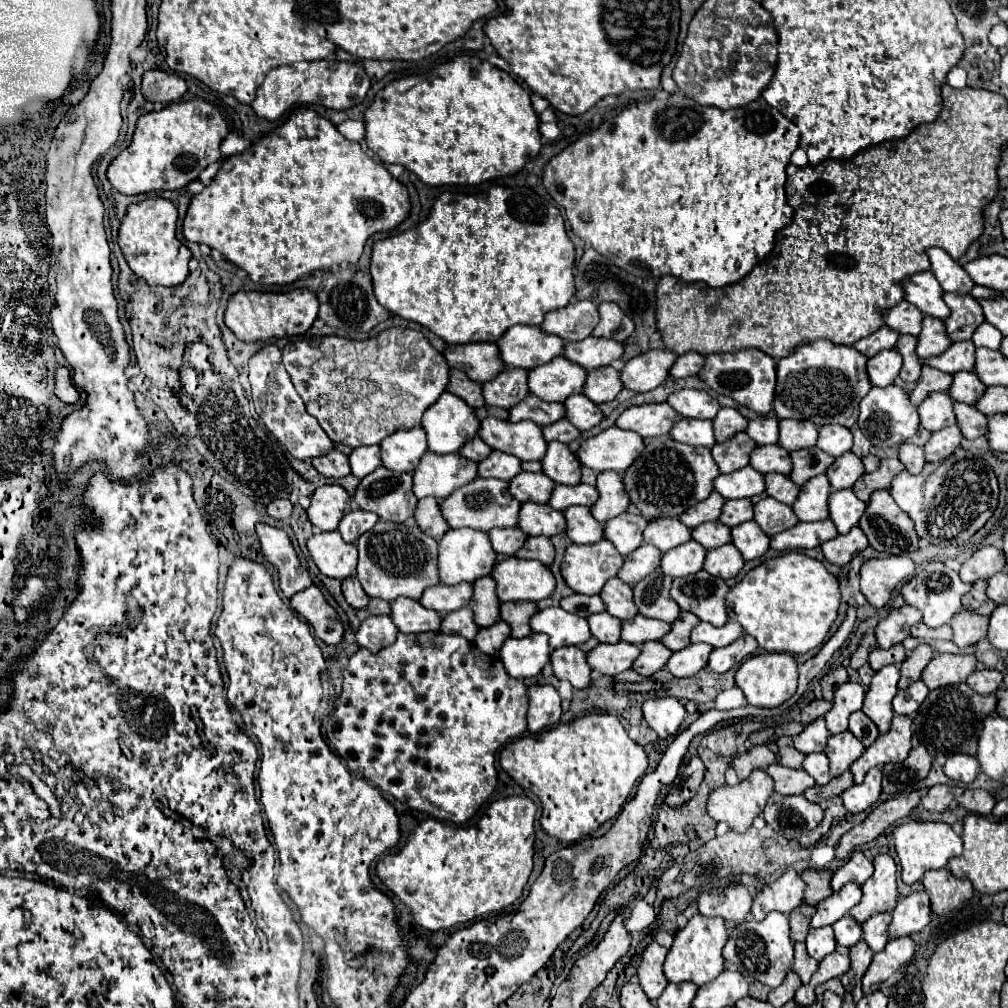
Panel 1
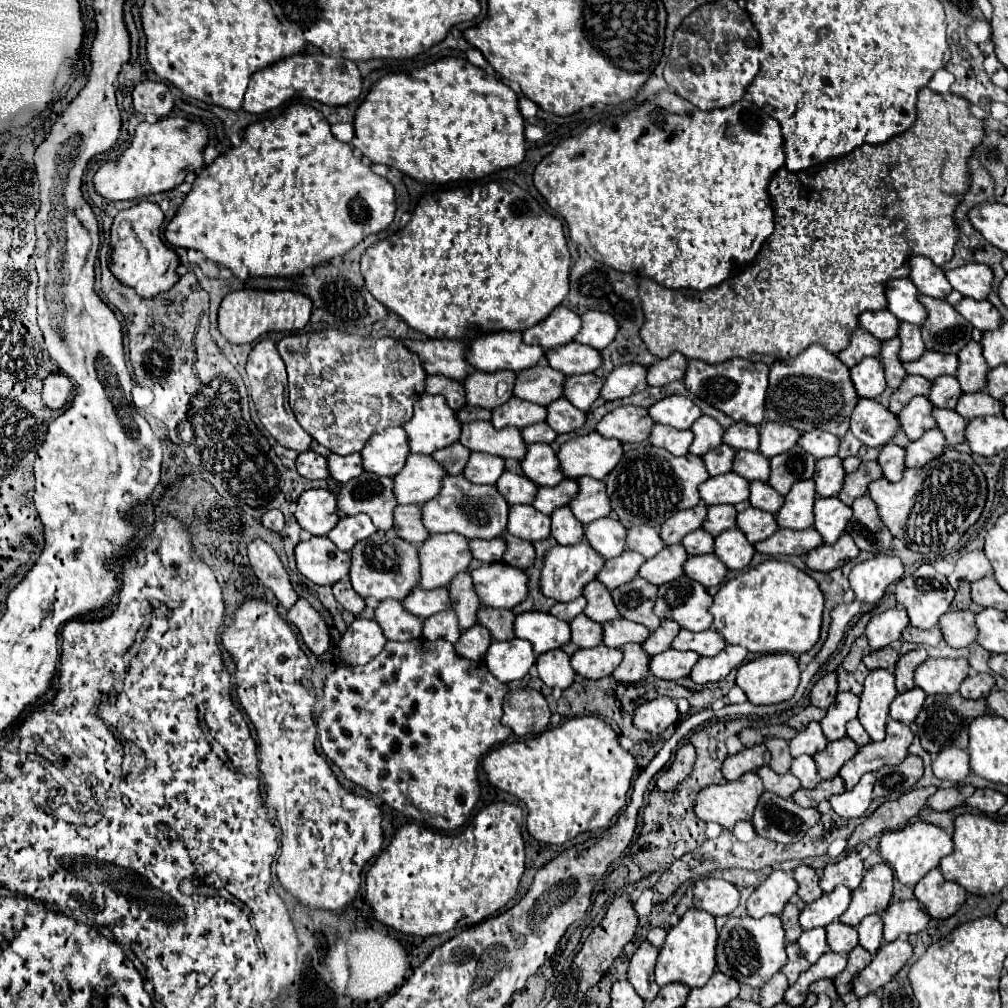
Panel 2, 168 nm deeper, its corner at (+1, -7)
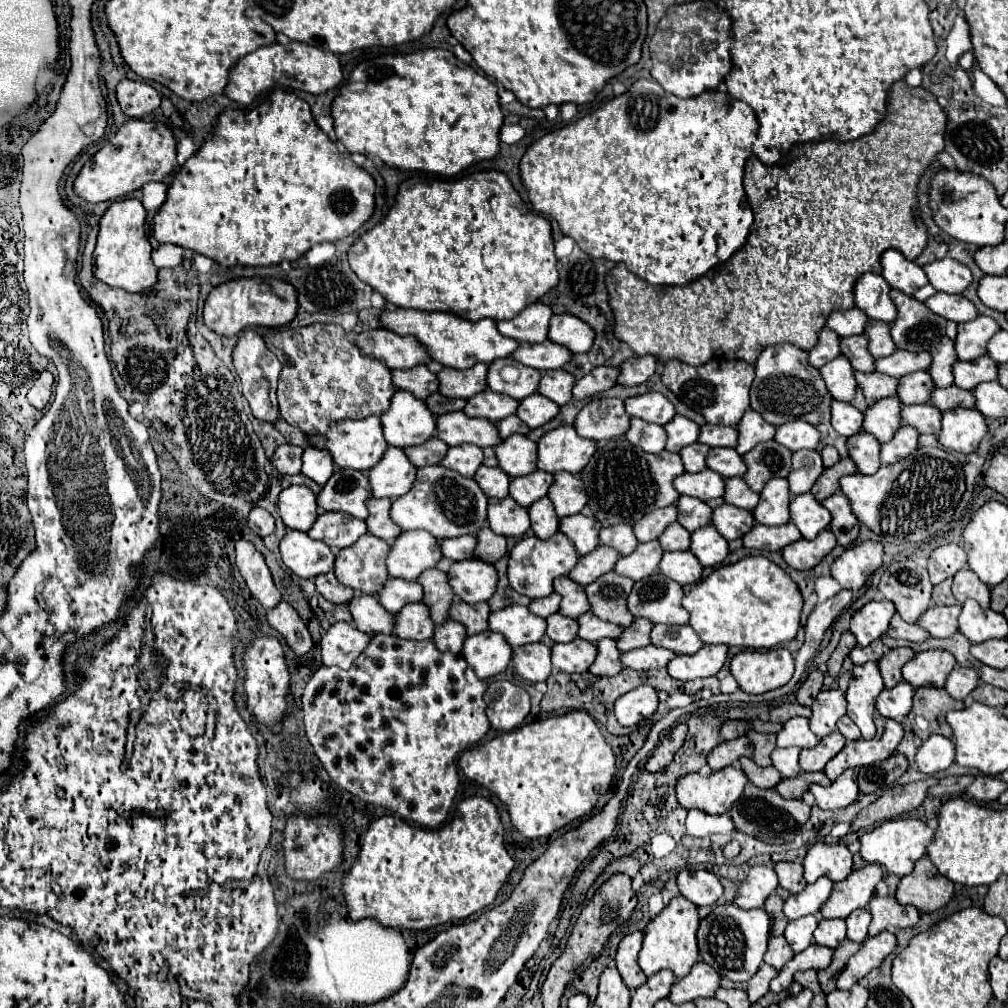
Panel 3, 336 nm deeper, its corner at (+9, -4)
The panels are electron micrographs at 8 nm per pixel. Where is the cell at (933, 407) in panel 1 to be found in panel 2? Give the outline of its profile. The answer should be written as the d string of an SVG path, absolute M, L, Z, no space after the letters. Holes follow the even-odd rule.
M918 396L918 398L912 398L910 404L906 406L906 410L902 410L898 414L898 418L902 422L902 430L906 432L906 436L910 440L918 440L926 430L936 428L932 410L934 410L934 406L930 406L930 398Z

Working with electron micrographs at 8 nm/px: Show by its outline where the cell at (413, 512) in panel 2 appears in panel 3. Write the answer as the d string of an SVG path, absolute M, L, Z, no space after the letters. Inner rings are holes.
M370 497L366 501L366 507L368 507L368 519L366 519L366 527L368 527L368 533L378 537L378 539L384 539L386 543L392 543L396 539L396 535L400 533L400 527L390 519L390 499L374 499Z

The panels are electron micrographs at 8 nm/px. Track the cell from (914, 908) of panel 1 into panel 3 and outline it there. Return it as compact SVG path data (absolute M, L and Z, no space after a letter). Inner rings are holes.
M874 895L874 899L870 899L868 907L872 913L872 923L870 923L868 935L876 935L886 929L894 931L894 929L902 929L902 927L914 927L920 917L916 907L910 907L910 905L904 907L894 897Z

